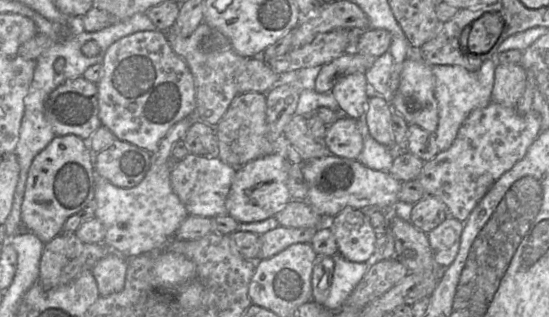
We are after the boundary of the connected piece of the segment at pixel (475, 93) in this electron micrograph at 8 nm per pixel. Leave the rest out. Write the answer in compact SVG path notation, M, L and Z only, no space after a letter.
M496 58L484 61L476 71L469 71L460 65L431 66L435 79L434 95L439 110L439 123L434 133L440 152L450 148L460 126L473 110L484 108L492 102L496 66Z

